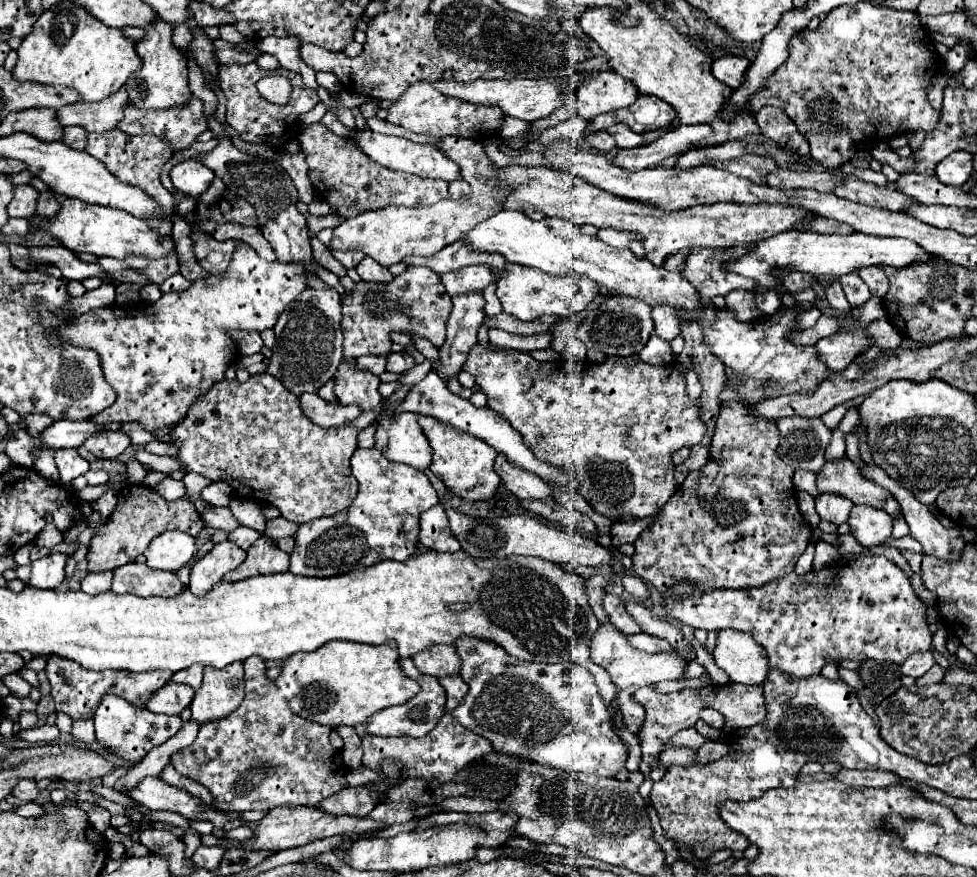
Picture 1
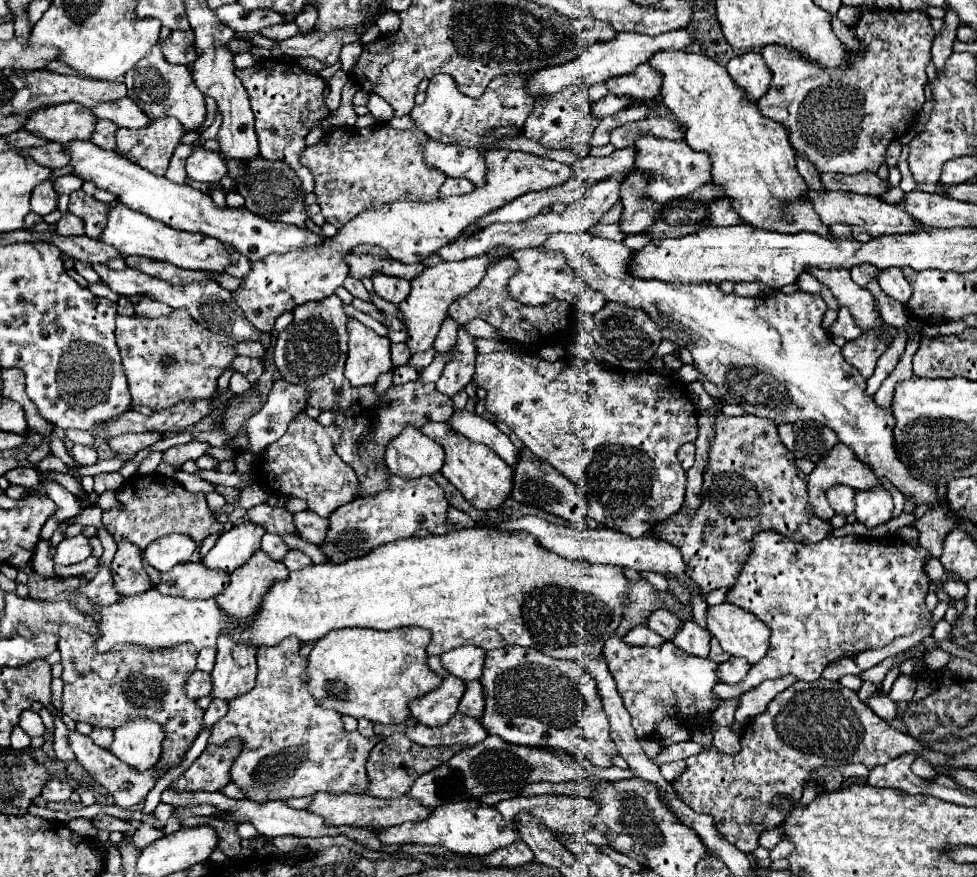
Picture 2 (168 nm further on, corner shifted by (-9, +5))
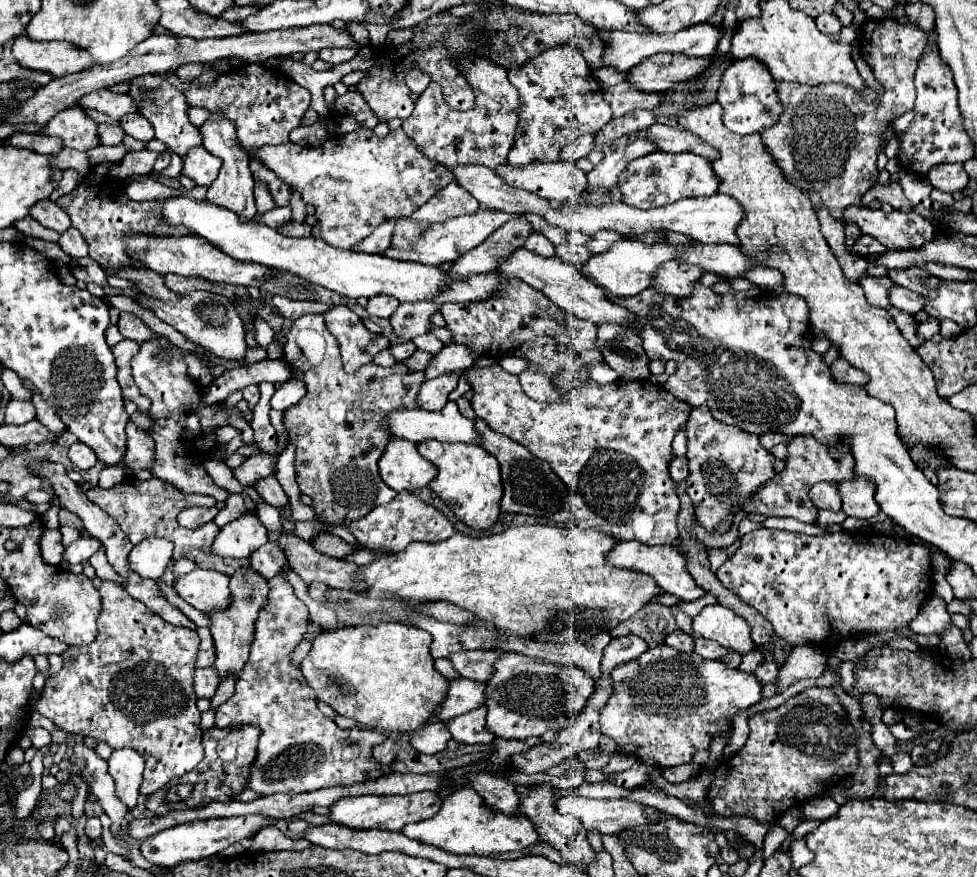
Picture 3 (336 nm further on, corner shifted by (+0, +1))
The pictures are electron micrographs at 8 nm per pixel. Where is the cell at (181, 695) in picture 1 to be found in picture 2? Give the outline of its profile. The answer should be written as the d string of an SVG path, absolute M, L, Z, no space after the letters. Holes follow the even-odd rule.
M194 670L194 674L188 678L188 684L186 684L188 698L198 700L202 696L210 696L210 692L212 692L212 676L210 676L210 672Z

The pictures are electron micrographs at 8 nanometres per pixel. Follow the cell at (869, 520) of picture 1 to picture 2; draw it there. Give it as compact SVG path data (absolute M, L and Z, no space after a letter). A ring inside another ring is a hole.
M878 484L870 490L856 490L856 518L866 528L876 528L892 518L892 496Z

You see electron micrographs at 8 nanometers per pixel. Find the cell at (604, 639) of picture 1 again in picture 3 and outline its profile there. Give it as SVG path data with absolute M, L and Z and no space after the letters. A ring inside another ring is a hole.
M665 644L649 648L637 660L619 664L611 670L613 694L601 710L601 732L611 736L627 754L641 760L651 760L657 766L679 766L691 760L695 750L709 748L713 736L731 730L731 718L737 710L749 708L761 700L761 684L753 680L751 672L727 668L719 660L705 660L697 654L673 650Z

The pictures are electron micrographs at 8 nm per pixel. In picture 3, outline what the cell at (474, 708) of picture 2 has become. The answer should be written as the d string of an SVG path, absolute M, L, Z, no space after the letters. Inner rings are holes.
M485 706L451 718L447 722L447 728L457 742L465 744L489 744L489 740L495 738L493 734L485 732Z

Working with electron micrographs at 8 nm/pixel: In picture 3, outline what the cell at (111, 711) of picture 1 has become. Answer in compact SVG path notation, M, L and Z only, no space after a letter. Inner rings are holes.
M121 748L113 750L107 762L109 762L109 774L113 776L117 786L117 794L121 796L121 800L125 800L125 804L129 804L129 808L135 808L139 798L139 786L143 782L145 760L137 750Z

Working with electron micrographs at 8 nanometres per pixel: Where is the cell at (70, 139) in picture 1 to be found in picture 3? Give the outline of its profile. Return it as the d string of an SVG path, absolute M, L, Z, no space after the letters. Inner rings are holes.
M109 124L99 126L99 144L103 144L103 146L121 144L123 136L125 136L125 132L121 130L121 126L109 126Z

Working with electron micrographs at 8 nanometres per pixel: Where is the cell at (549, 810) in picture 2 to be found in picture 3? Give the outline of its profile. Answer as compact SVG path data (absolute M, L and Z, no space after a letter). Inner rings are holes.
M567 796L555 800L555 808L561 814L573 814L581 820L585 830L597 830L599 834L617 834L625 828L645 824L643 808L631 800L595 800L583 796Z

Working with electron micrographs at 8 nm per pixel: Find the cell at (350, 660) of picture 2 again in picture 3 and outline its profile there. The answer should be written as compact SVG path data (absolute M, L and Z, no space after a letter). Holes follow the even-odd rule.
M381 624L381 628L341 628L321 632L313 640L311 652L301 662L301 672L307 684L315 690L317 700L327 702L337 714L353 718L359 724L385 732L413 732L417 730L443 700L447 692L447 678L435 672L429 654L431 636L407 624Z

